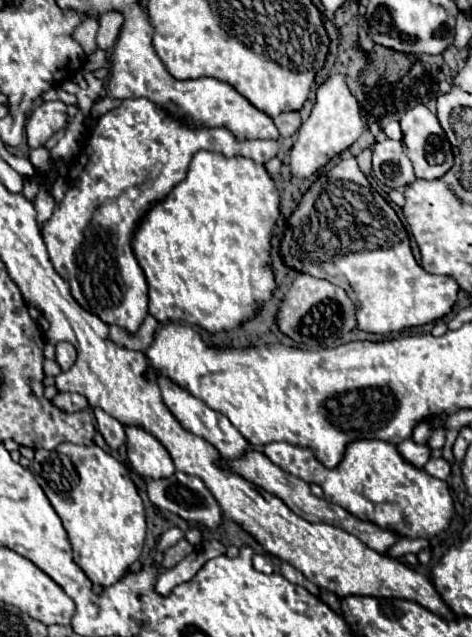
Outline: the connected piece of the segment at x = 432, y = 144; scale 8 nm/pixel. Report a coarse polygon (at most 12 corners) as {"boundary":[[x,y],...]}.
{"boundary":[[416,105],[400,119],[404,153],[418,179],[454,165],[436,115]]}

